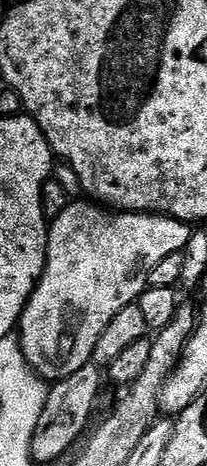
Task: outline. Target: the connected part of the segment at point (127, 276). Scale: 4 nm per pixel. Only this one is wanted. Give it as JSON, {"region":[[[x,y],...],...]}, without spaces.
{"region":[[[95,202],[86,203],[68,203],[63,213],[56,220],[50,221],[47,234],[47,265],[43,267],[43,276],[39,279],[39,283],[36,284],[35,292],[27,300],[27,305],[23,307],[23,316],[19,319],[17,325],[19,344],[23,348],[23,356],[27,359],[28,366],[48,382],[62,380],[64,376],[81,370],[81,366],[92,363],[95,347],[97,346],[97,338],[101,338],[101,334],[105,334],[105,326],[109,326],[109,322],[113,322],[113,318],[117,318],[117,314],[121,310],[125,310],[125,306],[136,303],[140,294],[149,287],[149,273],[153,271],[153,266],[157,266],[157,262],[161,262],[163,259],[169,258],[169,254],[183,252],[186,249],[186,244],[191,240],[191,232],[187,229],[190,227],[184,221],[174,220],[172,216],[148,214],[146,212],[121,212],[108,210]]]}

